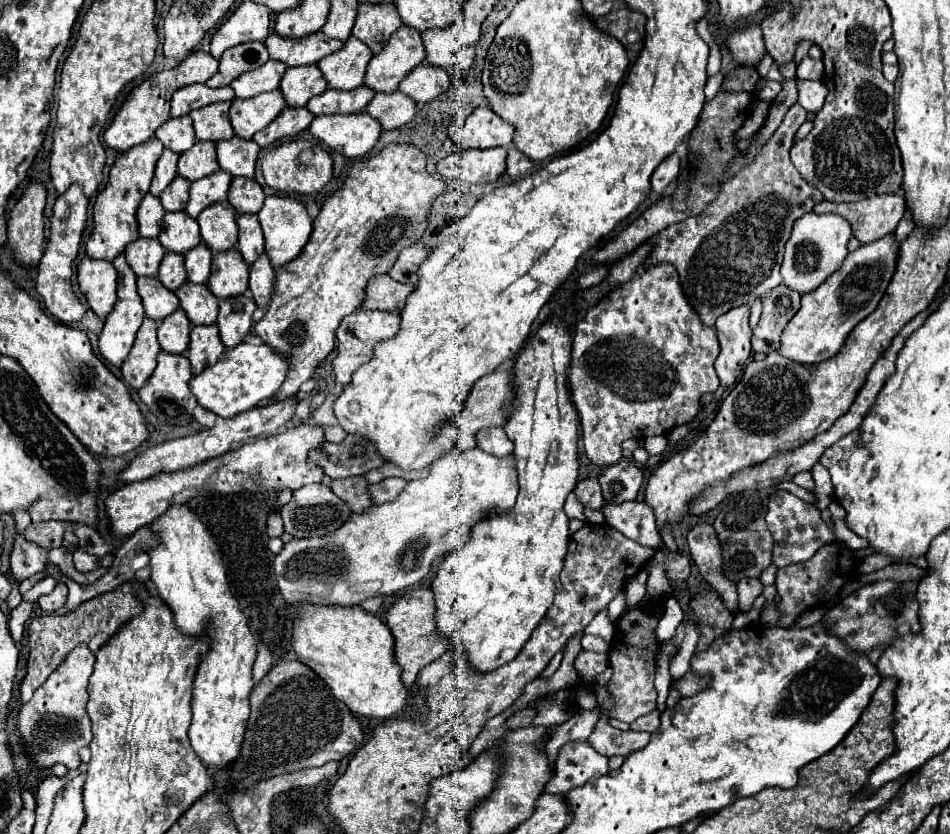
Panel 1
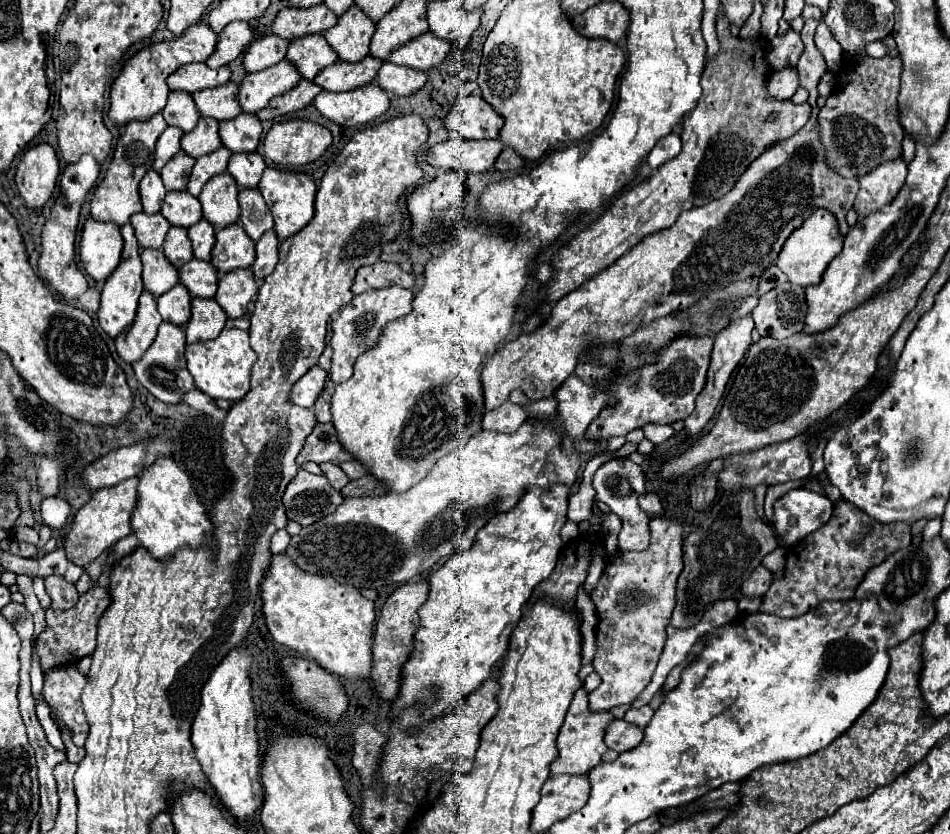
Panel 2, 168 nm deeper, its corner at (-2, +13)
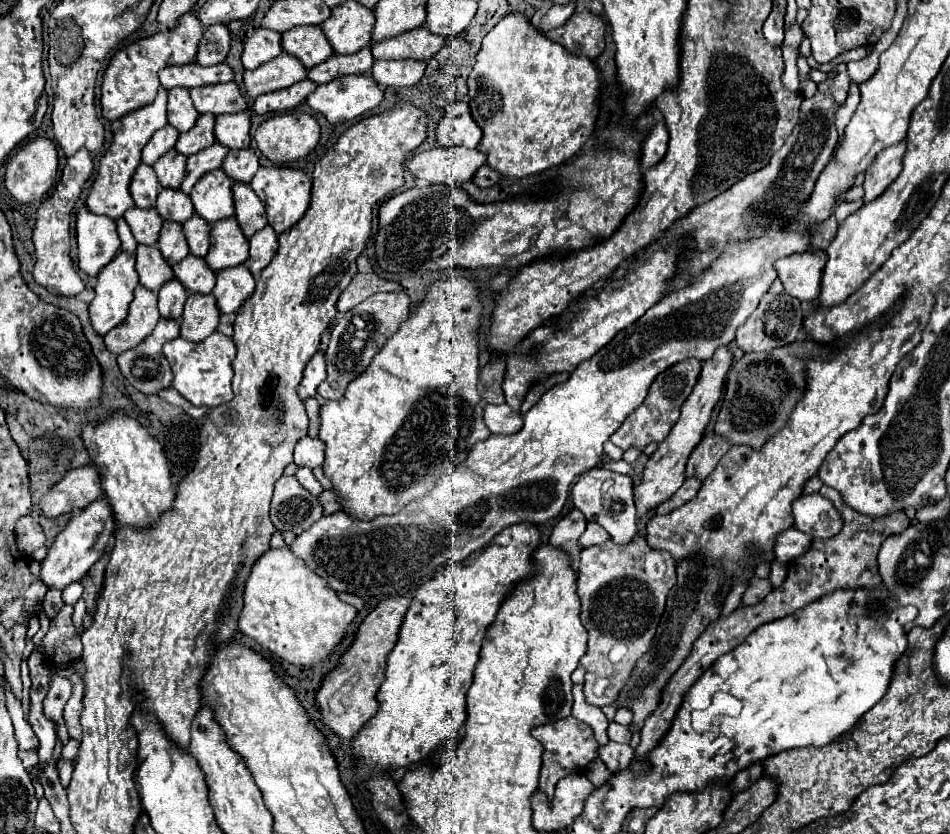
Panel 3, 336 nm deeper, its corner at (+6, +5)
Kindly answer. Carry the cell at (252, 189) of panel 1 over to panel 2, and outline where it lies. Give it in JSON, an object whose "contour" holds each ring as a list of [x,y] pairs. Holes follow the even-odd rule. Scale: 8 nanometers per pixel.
{"contour":[[[241,152],[241,154],[233,154],[231,156],[227,172],[235,178],[239,188],[257,188],[265,168],[267,166],[265,166],[261,154],[257,154],[257,152],[243,154]]]}

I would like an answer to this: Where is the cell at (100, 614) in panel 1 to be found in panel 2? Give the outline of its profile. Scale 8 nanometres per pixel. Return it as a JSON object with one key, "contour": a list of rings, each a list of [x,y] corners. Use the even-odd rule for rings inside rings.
{"contour":[[[93,586],[85,594],[79,596],[77,606],[69,610],[45,610],[45,630],[37,638],[37,656],[41,662],[43,672],[59,666],[59,664],[73,664],[81,660],[83,656],[93,654],[97,646],[97,622],[103,616],[103,612],[111,606],[111,594],[105,586]]]}

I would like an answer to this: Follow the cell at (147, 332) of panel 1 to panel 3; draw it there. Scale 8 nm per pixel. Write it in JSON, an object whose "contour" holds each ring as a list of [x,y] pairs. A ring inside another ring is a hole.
{"contour":[[[139,284],[135,288],[135,298],[123,324],[103,336],[107,350],[113,354],[121,354],[135,348],[135,344],[139,344],[147,334],[153,332],[159,318],[161,316],[157,310],[157,292],[147,290]]]}

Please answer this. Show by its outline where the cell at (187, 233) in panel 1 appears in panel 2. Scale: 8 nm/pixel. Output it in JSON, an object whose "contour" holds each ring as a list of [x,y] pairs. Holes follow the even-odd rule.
{"contour":[[[187,190],[167,192],[161,206],[161,214],[171,226],[179,226],[179,228],[191,228],[203,218],[199,200],[191,196]]]}

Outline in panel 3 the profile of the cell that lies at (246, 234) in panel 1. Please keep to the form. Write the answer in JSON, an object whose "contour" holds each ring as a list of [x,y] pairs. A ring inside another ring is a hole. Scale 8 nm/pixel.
{"contour":[[[233,184],[233,198],[235,198],[235,216],[239,220],[239,226],[243,234],[251,238],[259,228],[267,224],[265,206],[249,184]]]}

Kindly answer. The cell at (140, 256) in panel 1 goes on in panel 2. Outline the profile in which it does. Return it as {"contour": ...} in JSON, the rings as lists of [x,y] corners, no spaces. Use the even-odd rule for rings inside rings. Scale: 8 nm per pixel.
{"contour":[[[139,212],[139,214],[131,216],[131,226],[133,226],[135,236],[139,240],[139,246],[143,250],[145,248],[161,248],[167,232],[171,228],[159,212],[155,216],[147,216],[145,212]]]}

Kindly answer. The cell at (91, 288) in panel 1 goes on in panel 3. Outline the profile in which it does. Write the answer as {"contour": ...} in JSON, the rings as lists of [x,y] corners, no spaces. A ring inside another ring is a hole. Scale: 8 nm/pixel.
{"contour":[[[83,206],[77,212],[77,244],[79,268],[87,276],[97,276],[119,252],[117,226],[107,216],[97,216]]]}

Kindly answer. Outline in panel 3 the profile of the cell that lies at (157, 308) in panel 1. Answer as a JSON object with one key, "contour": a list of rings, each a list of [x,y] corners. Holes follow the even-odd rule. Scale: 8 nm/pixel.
{"contour":[[[139,244],[137,246],[137,266],[135,268],[137,268],[141,284],[149,290],[159,290],[161,284],[165,284],[165,280],[173,278],[171,266],[167,264],[167,260],[163,260],[157,246]]]}

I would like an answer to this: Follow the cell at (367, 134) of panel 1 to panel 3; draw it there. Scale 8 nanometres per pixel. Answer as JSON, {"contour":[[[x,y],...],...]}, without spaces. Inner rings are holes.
{"contour":[[[365,74],[339,76],[339,78],[335,78],[335,80],[327,82],[327,84],[317,86],[317,90],[307,96],[307,104],[309,104],[313,110],[321,112],[331,124],[339,124],[339,122],[353,120],[353,118],[365,114],[367,110],[373,110],[381,100],[383,100],[381,88],[377,86],[377,82],[375,82],[371,76],[365,76]]]}

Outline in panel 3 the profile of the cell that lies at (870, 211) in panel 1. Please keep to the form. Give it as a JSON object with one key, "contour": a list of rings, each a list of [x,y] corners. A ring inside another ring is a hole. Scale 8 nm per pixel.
{"contour":[[[905,140],[895,146],[889,146],[875,158],[871,168],[865,172],[865,182],[863,182],[865,202],[883,194],[883,190],[899,176],[903,154],[905,154]]]}

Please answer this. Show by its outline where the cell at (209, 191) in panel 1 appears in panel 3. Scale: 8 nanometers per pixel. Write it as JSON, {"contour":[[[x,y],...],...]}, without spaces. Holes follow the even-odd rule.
{"contour":[[[213,144],[211,148],[203,148],[203,152],[197,152],[197,154],[191,154],[187,158],[187,176],[183,180],[183,192],[189,194],[193,184],[207,172],[211,170],[217,170],[221,168],[225,156],[227,156],[229,148],[225,148],[223,144]]]}

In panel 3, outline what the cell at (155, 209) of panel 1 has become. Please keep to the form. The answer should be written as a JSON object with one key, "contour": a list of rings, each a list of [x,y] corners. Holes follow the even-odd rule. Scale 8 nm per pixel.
{"contour":[[[139,164],[139,168],[135,170],[135,176],[131,180],[131,186],[129,186],[129,192],[135,200],[135,206],[139,206],[139,208],[155,206],[159,188],[161,186],[159,186],[159,180],[157,180],[153,168],[147,164]]]}

